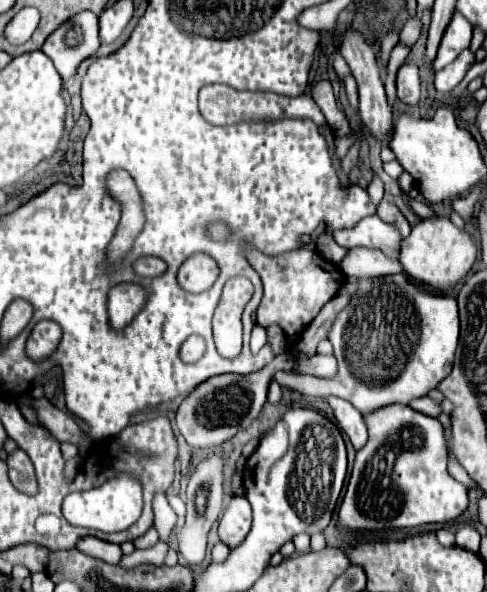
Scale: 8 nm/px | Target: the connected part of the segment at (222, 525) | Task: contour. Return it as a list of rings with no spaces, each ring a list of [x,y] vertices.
[[[233,496],[219,520],[219,538],[229,546],[235,548],[241,544],[251,528],[251,506],[245,496]]]

